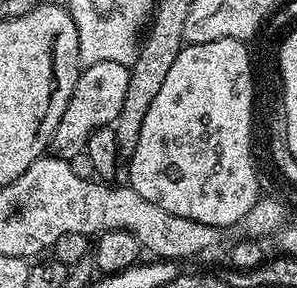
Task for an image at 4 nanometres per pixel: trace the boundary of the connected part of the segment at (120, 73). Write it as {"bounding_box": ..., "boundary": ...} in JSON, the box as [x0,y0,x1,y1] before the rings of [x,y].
{"bounding_box":[50,62,129,162],"boundary":[[[97,62],[88,64],[82,69],[73,86],[73,94],[69,98],[69,106],[65,106],[65,114],[61,114],[61,122],[57,122],[57,130],[53,130],[50,155],[70,162],[73,157],[86,152],[89,138],[97,130],[114,125],[125,102],[125,92],[129,85],[129,68],[126,64],[115,62]]]}

